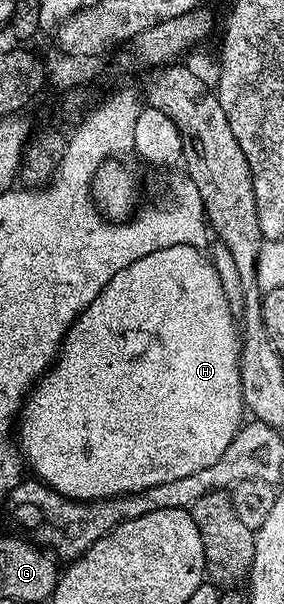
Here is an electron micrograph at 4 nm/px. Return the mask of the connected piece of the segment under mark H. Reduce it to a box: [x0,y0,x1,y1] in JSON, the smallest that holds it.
[16,245,244,500]

